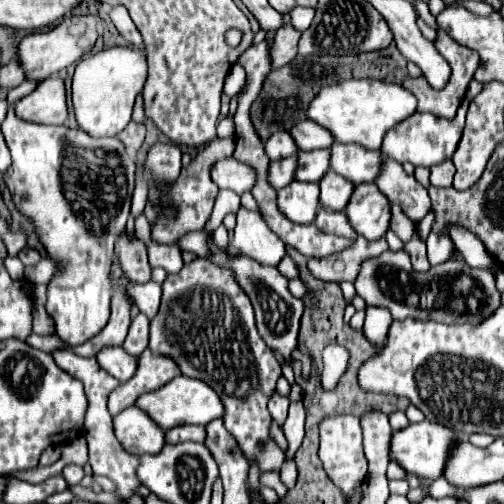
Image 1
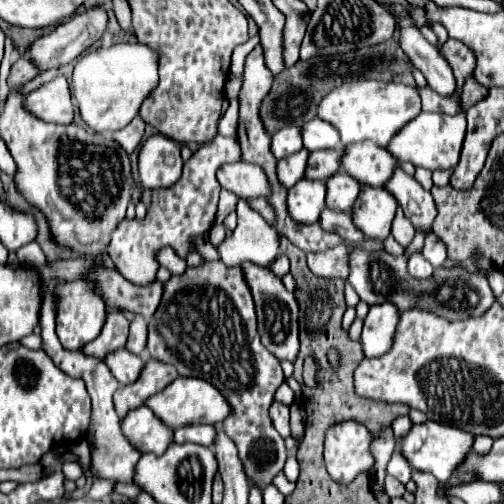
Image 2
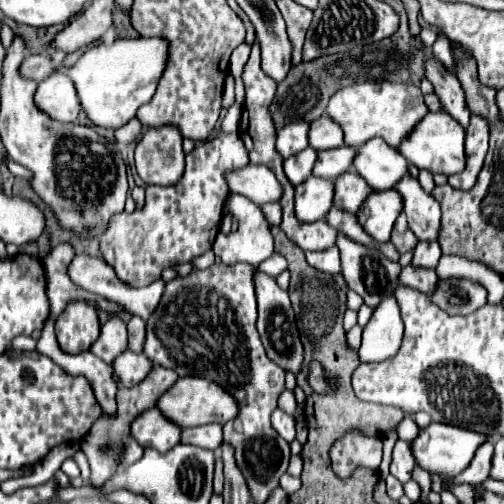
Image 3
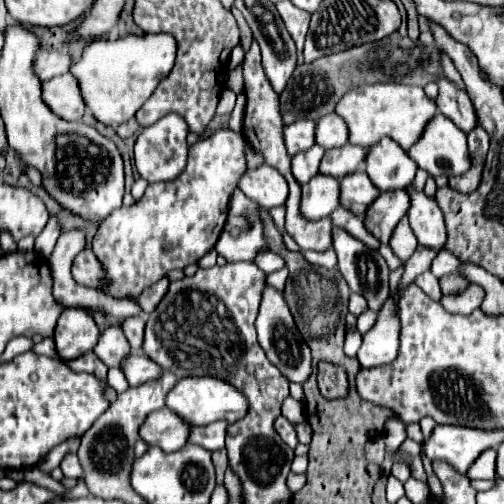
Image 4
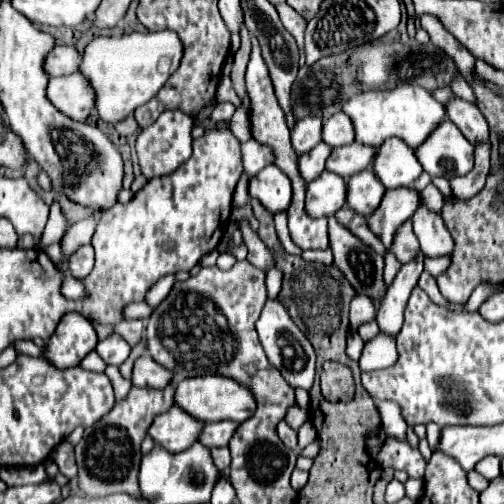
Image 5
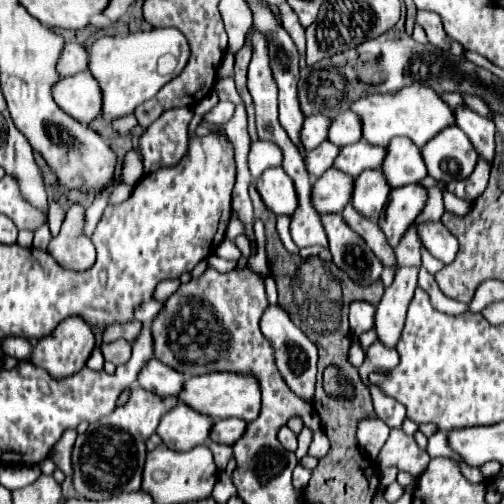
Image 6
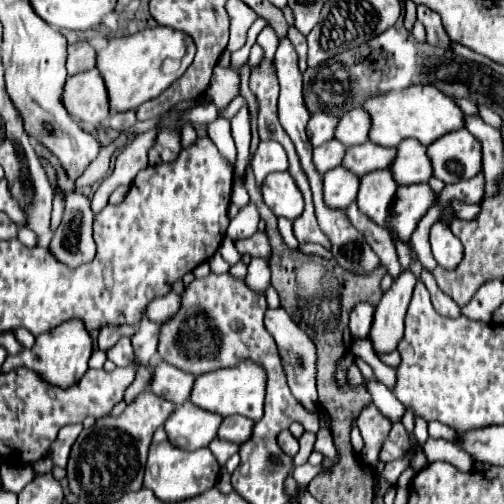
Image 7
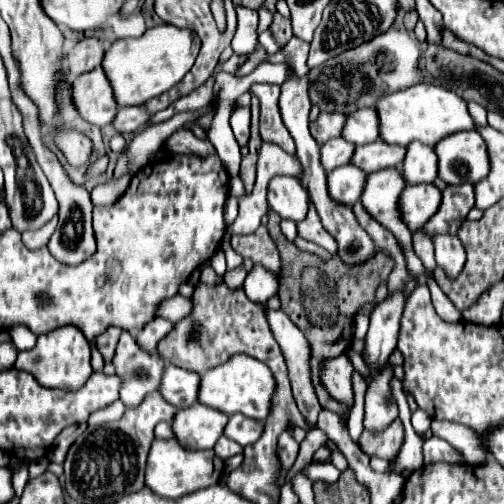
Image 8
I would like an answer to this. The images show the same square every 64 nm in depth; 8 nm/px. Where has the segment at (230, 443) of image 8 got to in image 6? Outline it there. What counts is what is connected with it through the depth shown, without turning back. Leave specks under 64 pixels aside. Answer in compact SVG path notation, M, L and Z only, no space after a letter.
M208 440L206 444L208 444L208 448L210 448L212 454L214 454L216 466L218 466L218 468L226 468L228 460L232 458L232 448L226 446L226 444L216 444L216 442L212 442L212 440Z

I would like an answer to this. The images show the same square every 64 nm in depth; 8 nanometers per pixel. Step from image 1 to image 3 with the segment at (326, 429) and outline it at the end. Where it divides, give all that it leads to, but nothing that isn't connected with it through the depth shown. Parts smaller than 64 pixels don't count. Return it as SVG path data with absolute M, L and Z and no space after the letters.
M348 432L332 446L332 468L340 478L348 478L358 466L380 466L382 460L382 440L368 438L360 432Z

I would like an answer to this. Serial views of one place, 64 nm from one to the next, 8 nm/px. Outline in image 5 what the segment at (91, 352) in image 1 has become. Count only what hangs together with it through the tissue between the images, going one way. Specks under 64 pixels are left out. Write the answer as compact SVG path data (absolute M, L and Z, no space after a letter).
M110 334L106 340L98 342L96 352L102 356L102 360L104 360L106 364L120 366L120 364L128 358L128 354L130 354L130 346L128 346L128 342L126 342L122 336L118 336L118 334Z

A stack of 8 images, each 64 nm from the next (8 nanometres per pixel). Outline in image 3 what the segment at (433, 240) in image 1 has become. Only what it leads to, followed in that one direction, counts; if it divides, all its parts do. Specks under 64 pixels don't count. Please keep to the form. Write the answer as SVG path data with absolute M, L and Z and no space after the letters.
M418 242L414 256L412 256L412 266L420 268L434 268L442 256L440 244L438 242Z

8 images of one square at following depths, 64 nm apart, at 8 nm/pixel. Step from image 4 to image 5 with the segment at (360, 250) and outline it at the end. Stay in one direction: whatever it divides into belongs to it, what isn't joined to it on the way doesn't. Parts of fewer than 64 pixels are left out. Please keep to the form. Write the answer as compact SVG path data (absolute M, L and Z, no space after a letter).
M334 216L328 218L328 236L330 236L330 250L334 254L334 264L342 270L342 274L348 278L348 282L356 288L358 294L366 294L372 298L372 302L378 306L386 286L382 282L382 270L384 270L384 258L378 256L372 248L368 248L364 242L360 242L348 228L344 228Z

